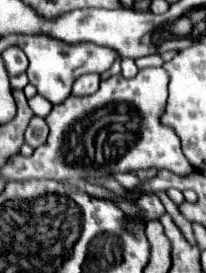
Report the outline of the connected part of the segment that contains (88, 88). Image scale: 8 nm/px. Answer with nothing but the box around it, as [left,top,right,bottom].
[73,75,99,95]

